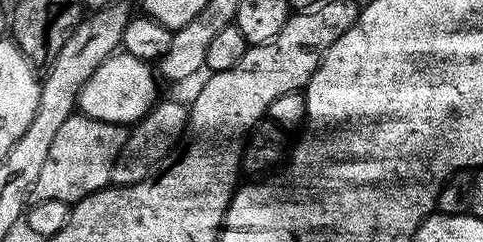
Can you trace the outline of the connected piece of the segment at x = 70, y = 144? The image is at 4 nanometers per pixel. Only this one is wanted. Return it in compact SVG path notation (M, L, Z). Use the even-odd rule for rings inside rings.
M84 113L74 114L63 122L55 134L46 163L42 167L39 187L46 191L46 196L76 201L110 186L113 162L120 155L126 138L124 126L90 119Z

